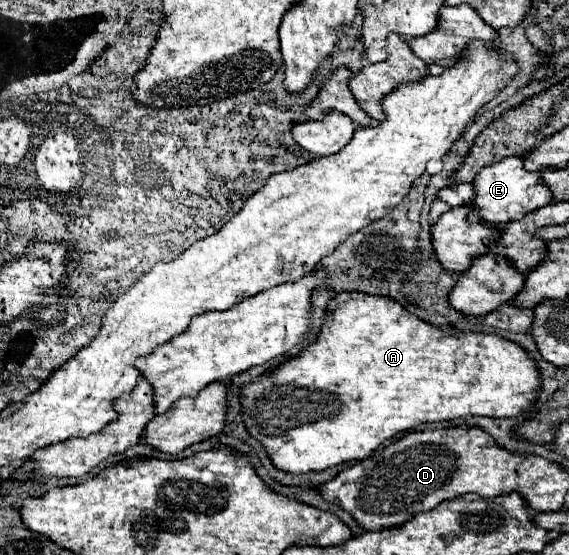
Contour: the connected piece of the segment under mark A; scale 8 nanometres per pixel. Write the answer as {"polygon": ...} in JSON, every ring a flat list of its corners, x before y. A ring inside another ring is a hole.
{"polygon":[[341,292,335,298,329,300,327,304,327,318,323,322,323,328,317,336,317,340,309,346,305,346,295,358,283,362,269,374,261,374,257,380,251,384,245,384,241,388,241,416,247,432,259,440,269,454,273,466,277,470,289,472,289,474,305,474,313,470,325,470,329,466,337,466,349,460,363,460,373,454,373,450,397,436,399,432,407,432,419,424,425,422,443,422,443,420,455,420,455,418,467,418,467,416,491,416,491,418,513,418,535,402,539,396,539,370,537,364,527,356,527,352,517,346,511,340,505,340,495,334,483,334,483,332,461,332,461,330,441,330,437,326,431,326,417,316,409,314,403,306,397,306,395,300,385,298,385,296,371,296,363,292]]}

